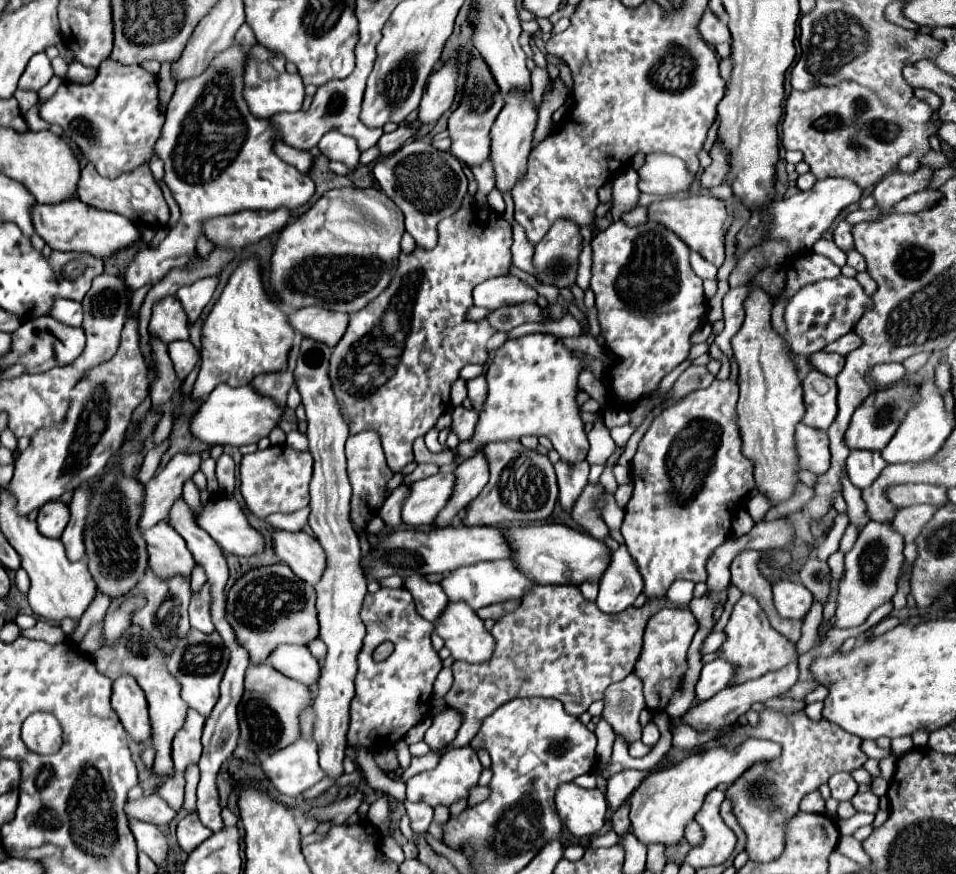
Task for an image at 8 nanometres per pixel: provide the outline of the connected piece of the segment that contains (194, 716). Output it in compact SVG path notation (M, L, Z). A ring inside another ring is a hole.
M193 710L187 712L185 726L173 738L173 764L175 772L185 774L191 764L199 762L201 756L201 728L205 718Z

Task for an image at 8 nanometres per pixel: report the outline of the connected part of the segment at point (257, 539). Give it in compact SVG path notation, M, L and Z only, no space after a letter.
M233 496L211 498L201 504L195 522L229 554L253 556L263 550L263 536L249 526L243 508Z

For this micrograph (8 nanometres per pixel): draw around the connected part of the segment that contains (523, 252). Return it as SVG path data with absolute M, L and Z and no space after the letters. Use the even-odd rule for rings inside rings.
M513 224L513 246L511 246L511 254L513 254L513 264L519 270L535 276L535 280L541 282L539 280L539 274L537 274L537 270L533 266L533 246L527 242L525 232L523 232L523 228L519 224Z

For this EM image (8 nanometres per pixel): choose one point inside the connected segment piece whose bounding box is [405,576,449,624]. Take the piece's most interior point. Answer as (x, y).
(430, 600)

